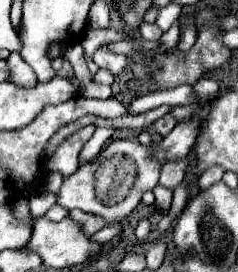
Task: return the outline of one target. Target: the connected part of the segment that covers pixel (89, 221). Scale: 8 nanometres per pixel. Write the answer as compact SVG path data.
M70 210L70 218L78 220L78 224L82 224L86 234L94 234L94 232L102 230L104 226L108 226L108 222L102 216L88 214L88 212L82 212L82 210Z

